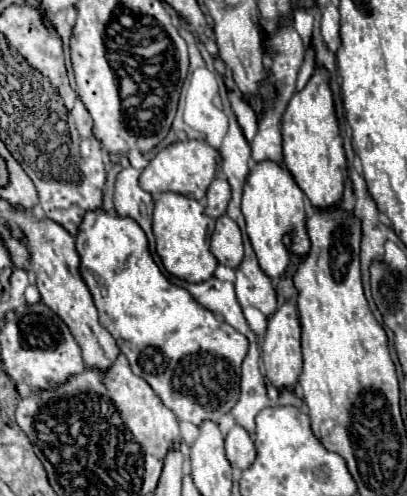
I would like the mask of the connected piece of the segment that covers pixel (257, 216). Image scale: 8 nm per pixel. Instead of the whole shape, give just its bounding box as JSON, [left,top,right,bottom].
[242,162,310,280]

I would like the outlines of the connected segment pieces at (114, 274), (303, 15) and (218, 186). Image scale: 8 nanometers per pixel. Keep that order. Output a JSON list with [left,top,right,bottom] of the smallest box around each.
[[76,210,248,426],[293,10,315,48],[206,176,232,218]]

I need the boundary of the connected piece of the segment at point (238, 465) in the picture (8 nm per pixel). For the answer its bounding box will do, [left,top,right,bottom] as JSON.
[226,424,256,470]

